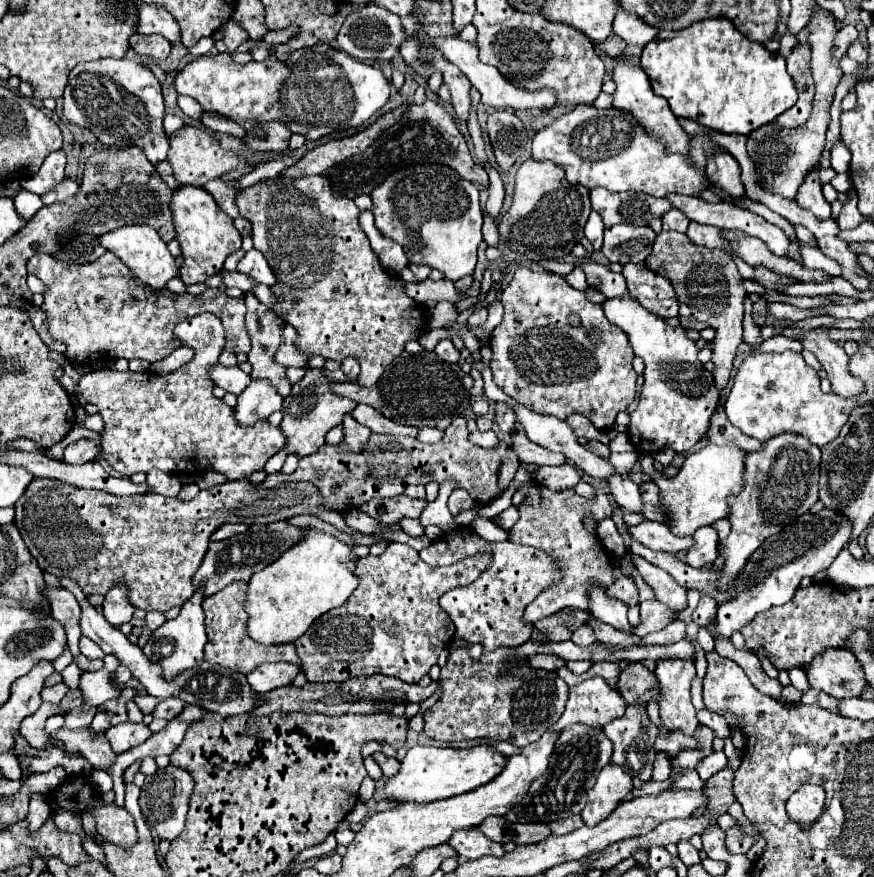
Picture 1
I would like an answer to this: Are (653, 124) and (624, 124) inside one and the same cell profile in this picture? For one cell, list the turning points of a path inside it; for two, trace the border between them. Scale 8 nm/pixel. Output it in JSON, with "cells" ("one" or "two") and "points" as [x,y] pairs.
{"cells":"two","points":[[613,107],[631,113],[649,137],[660,141],[665,146],[667,153],[681,154],[690,158],[691,136]]}

